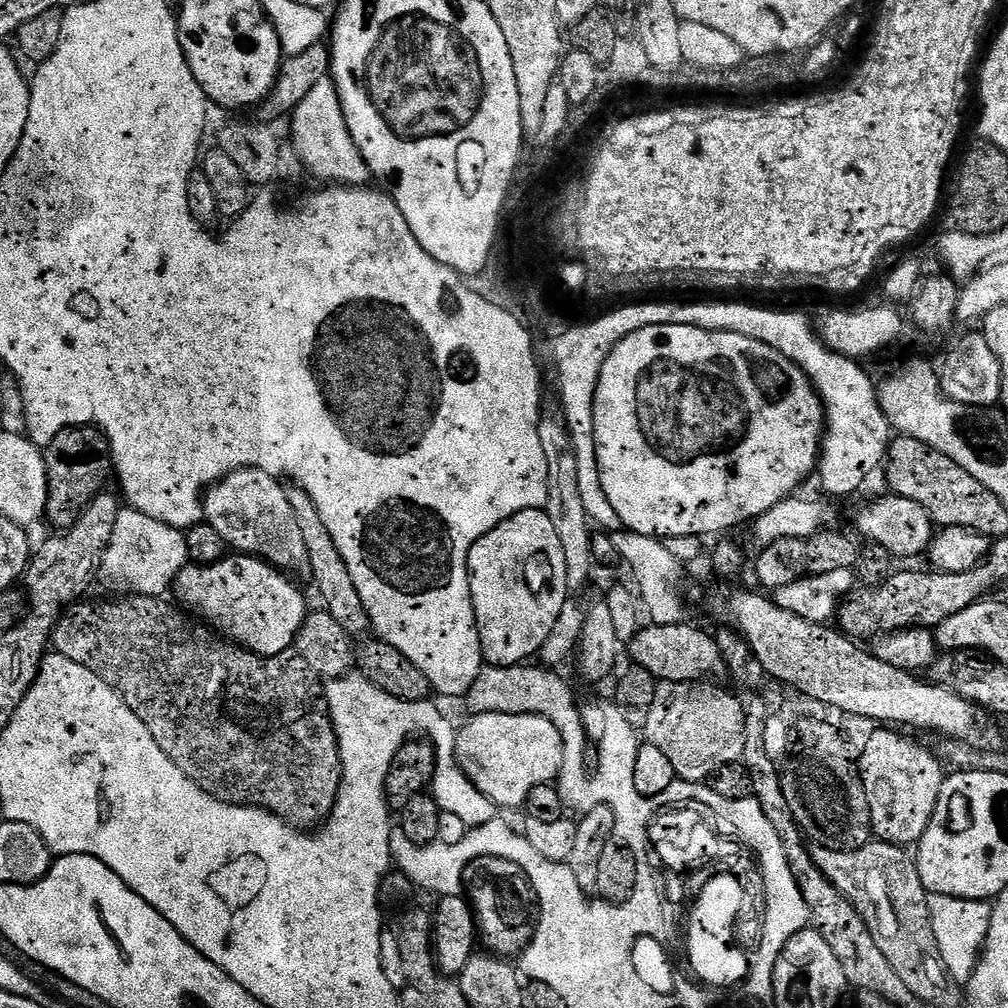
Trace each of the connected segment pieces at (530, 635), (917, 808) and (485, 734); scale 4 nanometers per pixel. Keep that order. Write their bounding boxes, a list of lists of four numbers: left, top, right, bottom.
[[468,508,570,668],[858,731,946,846],[456,713,563,810]]

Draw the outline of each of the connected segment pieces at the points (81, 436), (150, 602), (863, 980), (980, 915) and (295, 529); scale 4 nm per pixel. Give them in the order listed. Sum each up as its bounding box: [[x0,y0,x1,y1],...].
[[43,426,113,534],[51,594,342,826],[714,626,909,1006],[928,896,992,985],[202,468,309,574]]

